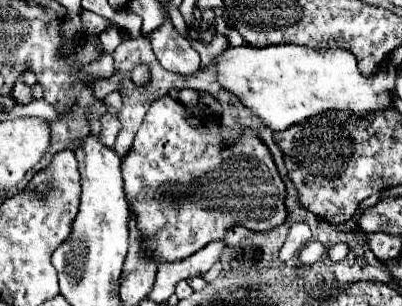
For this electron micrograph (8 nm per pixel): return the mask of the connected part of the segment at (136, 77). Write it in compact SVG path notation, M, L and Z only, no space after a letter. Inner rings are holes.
M137 64L131 72L131 82L137 86L147 86L151 80L151 70L147 64Z

